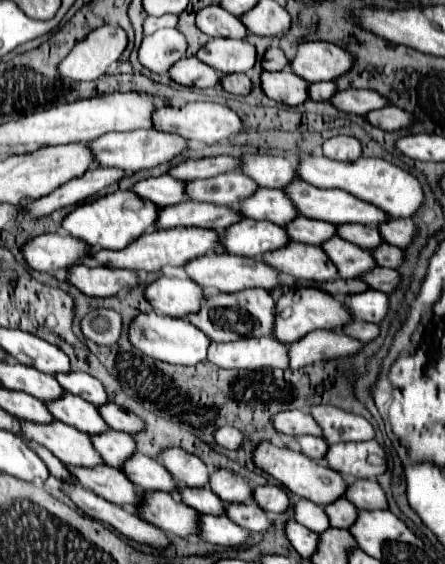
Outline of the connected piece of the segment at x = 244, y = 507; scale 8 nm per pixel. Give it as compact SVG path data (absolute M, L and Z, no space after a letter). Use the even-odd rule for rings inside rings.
M238 503L238 505L228 505L226 515L238 523L240 527L252 531L252 533L264 533L266 529L272 527L272 521L266 517L264 509L260 509L256 503Z

